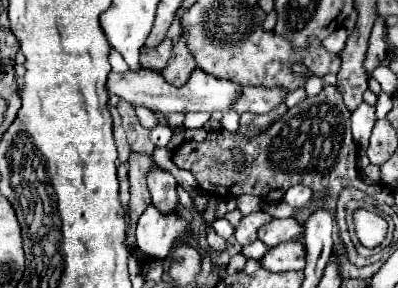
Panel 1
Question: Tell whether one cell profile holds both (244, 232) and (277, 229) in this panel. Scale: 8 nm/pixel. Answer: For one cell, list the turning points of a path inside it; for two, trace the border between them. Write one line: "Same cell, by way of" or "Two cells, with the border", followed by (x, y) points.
Two cells, with the border (258, 238), (257, 231), (261, 227), (263, 227), (263, 225), (266, 225), (267, 223), (269, 223), (269, 221), (272, 221), (274, 219)

